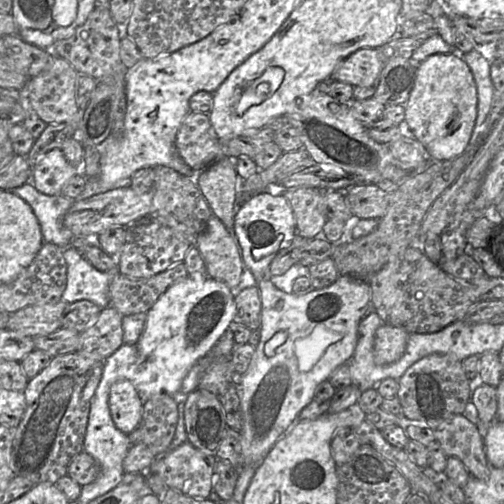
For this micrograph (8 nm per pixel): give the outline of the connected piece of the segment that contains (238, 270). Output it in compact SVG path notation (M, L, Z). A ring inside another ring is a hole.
M212 215L206 228L198 236L196 247L199 249L206 267L206 274L225 283L230 289L236 290L241 282L244 262L239 245L230 235L225 224L216 215Z

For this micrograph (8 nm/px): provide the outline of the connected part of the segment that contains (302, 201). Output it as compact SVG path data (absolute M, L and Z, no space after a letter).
M298 187L288 189L283 195L288 200L296 223L296 234L305 239L314 239L322 231L325 222L328 220L324 210L322 191L326 189L316 189L308 187Z

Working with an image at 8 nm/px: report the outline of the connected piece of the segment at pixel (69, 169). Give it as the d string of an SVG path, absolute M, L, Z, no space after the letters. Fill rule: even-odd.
M53 149L33 168L31 182L35 188L46 195L59 195L64 185L78 173L62 150Z

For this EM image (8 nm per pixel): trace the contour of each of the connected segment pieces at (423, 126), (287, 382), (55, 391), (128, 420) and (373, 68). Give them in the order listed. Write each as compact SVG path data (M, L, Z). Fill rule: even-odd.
M435 54L417 64L414 86L405 103L405 122L426 149L428 156L438 160L451 160L461 155L470 141L478 110L477 87L466 62L454 54Z
M340 274L330 286L304 295L286 293L267 279L260 280L258 288L262 303L260 340L239 389L243 418L240 431L242 465L249 466L258 466L278 439L289 431L301 410L314 399L317 385L328 380L339 365L350 361L357 342L358 325L363 316L372 311L369 306L371 288L366 280L357 276Z
M86 352L54 356L35 377L29 379L24 395L26 410L13 432L11 468L34 484L55 484L66 476L75 455L84 451L92 398L100 383L104 360Z
M129 380L115 382L110 388L109 408L115 426L128 435L140 426L143 398Z
M361 48L340 61L331 77L355 86L376 86L386 62L379 49Z

